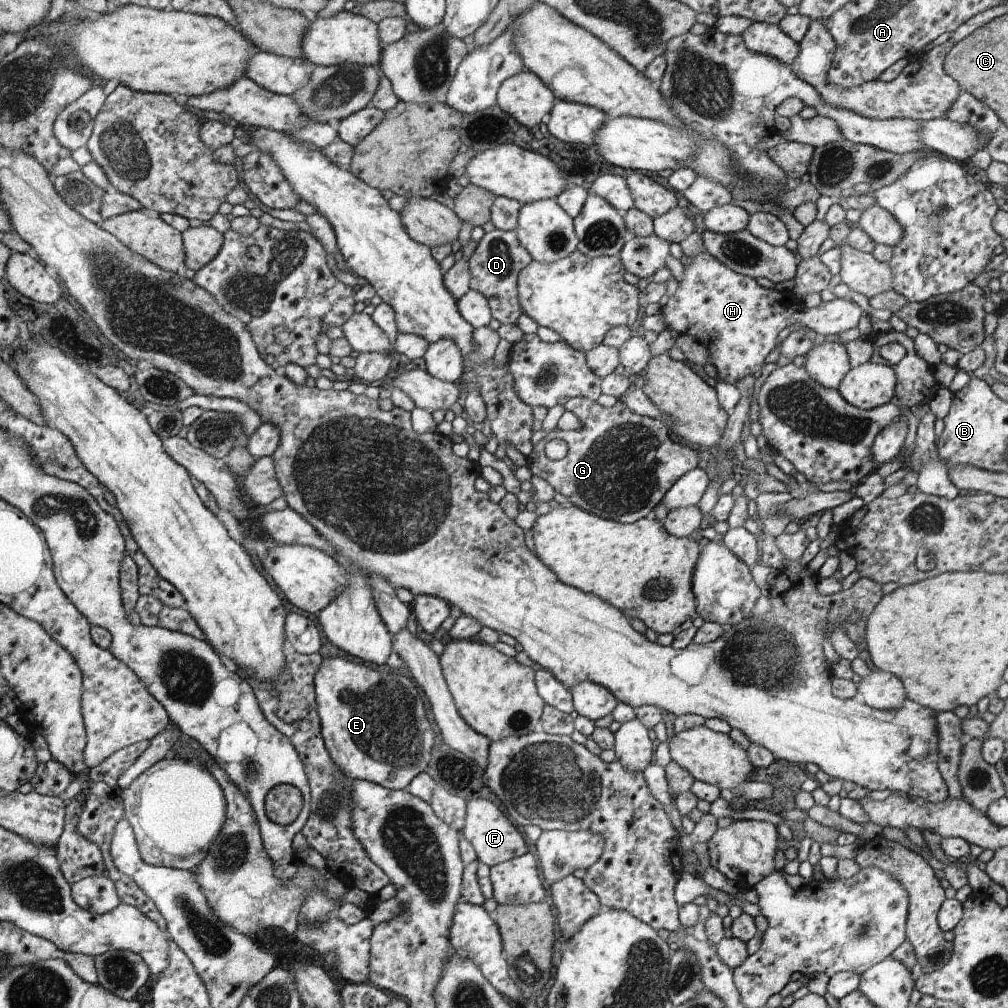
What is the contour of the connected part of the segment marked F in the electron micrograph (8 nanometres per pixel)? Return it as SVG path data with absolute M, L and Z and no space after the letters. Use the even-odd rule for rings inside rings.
M484 798L469 800L466 810L465 821L460 835L466 837L473 844L477 860L480 863L493 867L495 864L503 863L528 853L528 844L526 844L524 836L508 822L508 818L490 800L484 800Z

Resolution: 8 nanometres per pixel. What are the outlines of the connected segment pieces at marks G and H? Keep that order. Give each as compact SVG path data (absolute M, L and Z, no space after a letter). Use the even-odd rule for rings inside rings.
M572 397L564 407L572 411L582 422L578 430L554 429L542 434L535 450L527 457L526 466L531 472L544 478L552 485L555 492L567 496L572 504L605 519L633 523L640 520L662 502L670 487L689 470L698 466L698 452L682 442L674 442L668 438L668 428L662 420L645 417L632 412L628 405L618 400L612 407L602 407L594 399L588 397ZM552 438L562 438L568 444L568 454L562 460L550 460L544 454L544 444Z
M706 250L690 258L690 264L683 268L683 280L679 282L676 293L669 298L661 312L664 314L666 328L675 330L680 335L688 334L697 340L708 338L703 341L703 344L708 349L710 362L717 368L717 380L720 383L735 386L740 378L758 372L766 354L770 350L775 350L776 336L781 334L780 330L782 328L788 331L798 324L798 326L806 327L820 335L838 334L844 332L844 330L856 328L858 319L862 316L863 311L856 303L838 297L830 301L822 301L818 306L811 309L803 305L803 300L801 302L798 302L796 298L786 300L784 291L766 290L766 288L758 286L752 277L741 275L728 268L727 265L724 265Z

